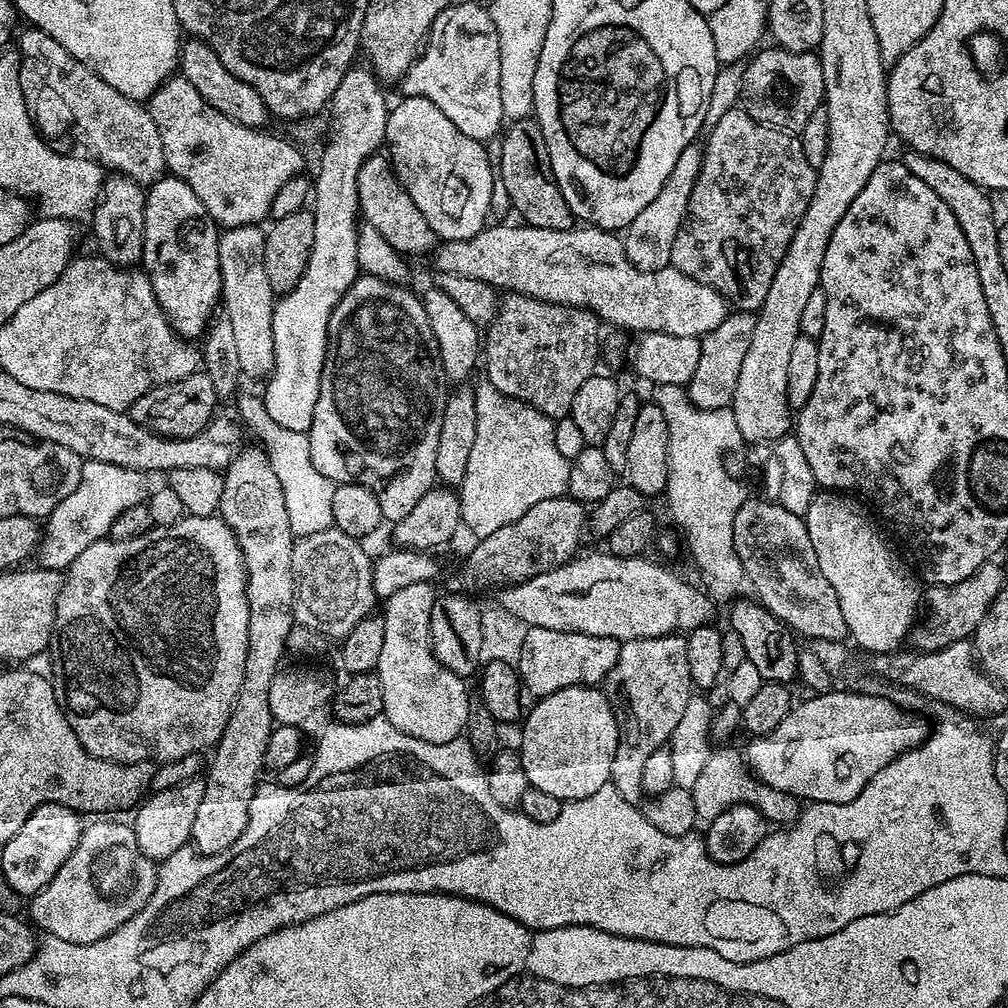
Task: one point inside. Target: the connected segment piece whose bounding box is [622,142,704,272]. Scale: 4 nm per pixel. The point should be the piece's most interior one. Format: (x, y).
(648, 240)

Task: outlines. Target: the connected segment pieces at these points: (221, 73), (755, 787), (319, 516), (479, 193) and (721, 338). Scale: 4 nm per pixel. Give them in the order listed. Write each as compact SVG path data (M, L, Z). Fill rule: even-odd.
M188 38L181 43L178 72L186 78L186 82L190 82L190 86L194 86L194 90L198 90L198 94L202 94L202 98L206 98L210 106L214 106L214 110L226 114L226 118L247 128L259 129L263 129L267 125L264 123L270 120L266 102L262 102L262 94L258 94L254 86L246 86L242 78L234 78L234 74L222 66L218 54L214 54L214 50L210 50L204 40Z
M713 751L708 757L706 766L702 766L702 774L694 781L690 790L694 798L694 810L696 819L700 822L710 822L735 804L749 804L758 809L768 819L769 825L787 826L800 815L802 811L801 801L796 797L786 794L782 790L774 790L774 786L766 786L766 782L757 780L752 775L745 757L736 752Z
M252 392L239 393L236 408L240 411L239 419L243 427L258 436L259 443L266 449L269 462L282 484L285 494L286 514L290 518L290 526L297 537L309 536L333 527L331 506L336 484L314 466L310 458L310 442L307 432L286 430L286 426L278 426L274 418L270 418L270 410L266 410L263 395Z
M404 96L401 104L391 105L386 122L386 155L392 162L402 186L414 198L414 206L422 210L422 218L430 222L430 230L441 241L474 238L489 223L488 211L492 208L492 184L494 188L494 164L488 161L483 143L458 130L434 102L421 96Z
M733 311L714 330L699 337L700 353L698 366L694 369L694 378L686 385L690 402L702 410L726 408L734 398L734 386L738 386L738 374L742 371L742 362L746 350L750 350L750 338L754 338L756 317L751 311Z

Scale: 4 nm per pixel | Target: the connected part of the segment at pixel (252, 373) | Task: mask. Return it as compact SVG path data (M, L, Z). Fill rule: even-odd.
M247 224L224 228L218 241L222 312L230 316L243 375L260 381L271 376L274 370L274 310L278 299L266 274L264 233L263 227Z

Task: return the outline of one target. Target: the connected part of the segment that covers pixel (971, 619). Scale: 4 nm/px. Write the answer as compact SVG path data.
M996 562L978 566L978 570L970 574L970 578L962 578L962 582L957 584L929 587L926 592L926 611L910 633L910 644L913 644L911 647L921 652L933 652L950 646L950 642L968 640L990 610L994 598L998 598L1005 587L1004 572Z

